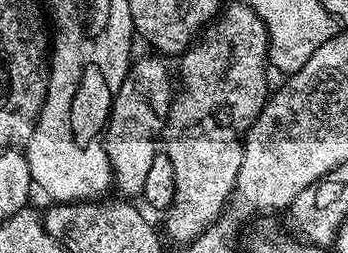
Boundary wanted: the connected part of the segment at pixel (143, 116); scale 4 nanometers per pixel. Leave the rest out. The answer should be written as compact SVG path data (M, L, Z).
M135 57L131 61L129 72L114 94L110 118L106 121L104 131L110 171L114 177L113 189L119 190L122 193L119 195L130 200L141 195L144 179L152 168L152 160L160 153L160 135L172 101L170 70L162 63L165 61L161 57L153 57Z

